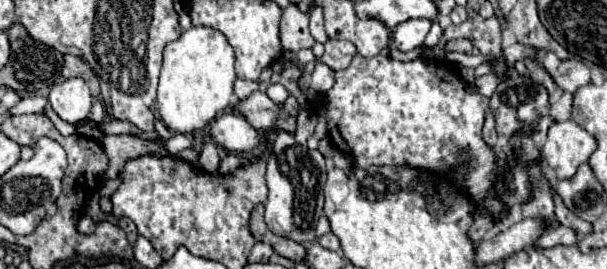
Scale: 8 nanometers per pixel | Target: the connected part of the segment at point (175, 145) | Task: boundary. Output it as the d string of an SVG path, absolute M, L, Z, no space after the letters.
M175 134L175 136L169 138L169 140L157 138L155 142L157 142L159 146L163 146L163 148L167 148L169 154L179 154L179 152L183 152L183 150L187 150L187 148L193 146L193 144L191 144L191 136L187 136L187 134Z

